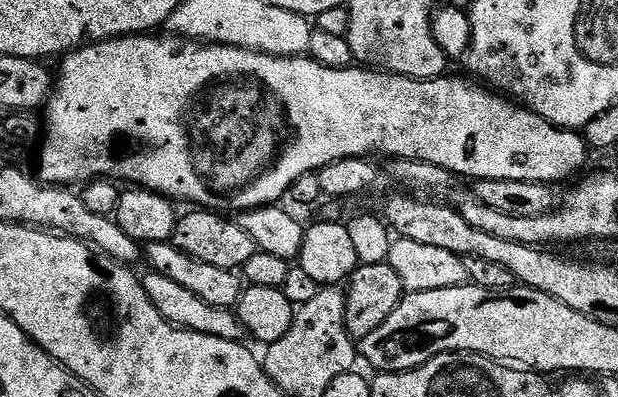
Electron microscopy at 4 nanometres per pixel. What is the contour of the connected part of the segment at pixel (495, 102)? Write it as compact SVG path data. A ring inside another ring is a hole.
M144 33L144 34L142 34L142 35L124 35L124 36L123 36L123 38L121 38L121 39L104 39L104 40L102 40L102 41L91 41L91 42L88 42L88 43L87 43L87 44L86 44L86 45L80 45L80 46L78 46L78 47L76 47L76 48L75 48L75 50L73 50L73 51L68 51L68 52L67 52L67 54L66 54L66 55L64 55L64 56L62 56L62 59L61 59L61 63L63 63L63 68L61 68L61 69L60 69L60 71L59 71L59 75L58 75L58 71L57 71L57 82L56 82L56 83L55 83L55 84L54 84L54 87L53 87L53 90L52 90L52 92L51 92L51 94L50 94L50 98L49 98L49 99L48 99L48 100L47 100L47 102L46 102L46 104L45 104L45 112L46 112L46 111L47 111L47 119L46 119L46 115L45 115L45 134L44 134L44 135L43 135L43 136L42 136L42 139L41 139L41 144L42 144L42 143L43 143L43 148L41 148L41 149L40 149L40 151L39 151L39 172L37 172L37 175L38 175L38 178L39 178L39 179L40 179L40 180L42 180L42 182L43 182L43 183L44 183L44 184L47 184L47 185L75 185L75 184L71 184L71 183L79 183L79 184L78 184L78 185L86 185L86 184L88 184L88 183L90 183L90 182L91 182L91 180L93 180L93 179L110 179L110 180L112 180L112 181L122 181L122 182L123 182L123 183L124 183L124 184L126 184L126 183L125 183L125 182L127 182L127 183L129 183L129 184L127 184L127 185L134 185L134 186L135 186L135 187L136 187L136 188L139 188L139 189L142 189L142 190L145 190L145 191L156 191L156 193L158 193L158 195L166 195L166 196L167 196L167 198L168 198L168 199L170 199L170 200L172 200L172 201L178 201L178 202L179 202L179 203L180 203L180 204L182 204L182 203L181 203L181 202L183 202L183 203L191 203L191 204L187 204L187 205L194 205L194 206L195 206L195 207L196 207L196 208L199 208L199 209L206 209L206 210L209 210L209 211L213 211L213 212L216 212L216 213L238 213L238 212L240 212L240 211L256 211L256 209L258 209L258 207L270 207L270 206L272 206L272 205L275 205L275 204L278 204L278 203L279 203L279 202L280 202L280 200L282 200L282 199L279 199L279 198L281 198L281 197L282 197L282 195L283 195L283 198L284 198L284 196L286 196L286 195L287 195L287 194L288 194L288 192L290 192L290 189L291 189L291 186L293 186L293 184L295 184L295 183L296 183L296 182L297 182L297 181L298 181L298 180L299 180L299 179L300 179L300 178L301 178L301 177L305 177L305 176L306 176L306 175L313 175L313 174L316 174L316 173L318 173L318 172L319 172L319 171L320 171L320 169L322 169L322 167L324 167L324 166L325 166L325 165L329 165L329 164L330 164L330 163L332 163L332 162L333 162L333 161L341 161L341 160L342 160L342 159L361 159L361 158L364 158L364 157L376 157L376 156L375 156L375 155L387 155L387 156L386 156L386 157L390 157L390 158L391 158L391 159L412 159L412 160L413 160L413 161L429 161L429 165L441 165L441 169L445 169L445 170L446 170L446 171L449 171L449 172L451 172L451 174L452 174L452 175L454 175L454 176L456 176L456 177L462 177L462 175L464 175L464 177L465 177L465 178L467 178L467 179L475 179L475 180L474 180L474 181L482 181L482 180L484 180L484 179L496 179L496 180L497 180L497 181L533 181L533 182L534 182L534 183L546 183L546 184L548 184L548 185L556 185L556 184L555 184L555 183L563 183L563 182L565 182L565 181L566 181L566 179L567 179L567 178L569 178L569 177L570 177L570 175L575 175L575 174L576 174L576 175L575 175L575 176L578 176L578 175L579 175L579 174L580 174L580 172L579 172L579 173L578 173L578 171L579 171L579 170L581 170L581 169L582 169L582 167L583 167L583 166L585 166L585 165L586 165L586 163L587 163L587 154L589 154L589 148L588 148L588 146L587 146L587 140L586 140L586 138L584 138L584 136L583 136L583 135L582 135L582 134L580 134L580 132L579 132L579 131L578 131L578 130L575 130L575 129L564 129L564 128L561 128L561 127L555 127L555 126L553 126L553 125L552 125L552 123L550 123L550 122L549 122L549 121L545 121L545 120L544 120L544 119L543 119L543 118L542 118L542 117L541 117L541 116L540 116L540 115L538 115L538 114L537 114L537 113L533 113L533 112L532 112L532 111L530 111L530 110L529 110L529 109L528 109L528 107L524 107L524 106L522 106L522 105L520 105L520 104L519 104L519 103L518 103L518 102L515 102L515 101L512 101L512 100L511 100L511 99L510 99L510 98L507 98L507 97L504 97L504 96L503 96L503 95L502 95L502 94L499 94L499 93L496 93L496 92L495 92L495 91L494 91L494 90L491 90L491 89L488 89L488 88L487 88L487 87L486 87L486 86L483 86L483 85L480 85L480 84L479 84L479 83L478 83L478 82L475 82L475 83L476 83L476 84L475 84L475 83L466 83L466 81L465 81L465 80L463 80L463 79L447 79L447 78L448 78L448 77L440 77L440 78L437 78L437 79L410 79L410 78L409 78L409 77L405 77L405 76L404 76L404 75L390 75L390 74L389 74L389 72L387 72L387 71L377 71L377 70L374 70L374 69L368 69L368 68L366 68L366 67L364 67L364 66L362 66L362 65L352 65L352 66L350 66L350 67L342 67L342 68L341 68L341 69L333 69L333 68L332 68L332 67L326 67L326 66L325 66L325 65L321 65L321 64L320 64L320 63L319 63L319 62L317 62L317 61L316 61L316 59L312 59L312 58L310 58L310 57L300 57L300 58L295 58L295 57L293 57L293 56L275 56L275 55L267 55L267 54L266 54L266 53L265 53L265 52L259 52L259 51L250 51L250 49L248 49L248 48L239 48L239 47L230 47L230 45L229 45L229 44L221 44L221 43L211 43L211 42L204 42L204 43L202 43L202 42L199 42L199 41L192 41L192 40L190 40L190 39L188 39L188 38L182 38L182 37L180 37L180 36L179 36L179 35L177 35L177 34L174 34L174 33L167 33L167 34L165 34L165 35L166 35L166 36L165 36L165 37L164 37L164 39L158 39L158 37L157 37L157 36L158 36L158 34L155 34L155 33Z

